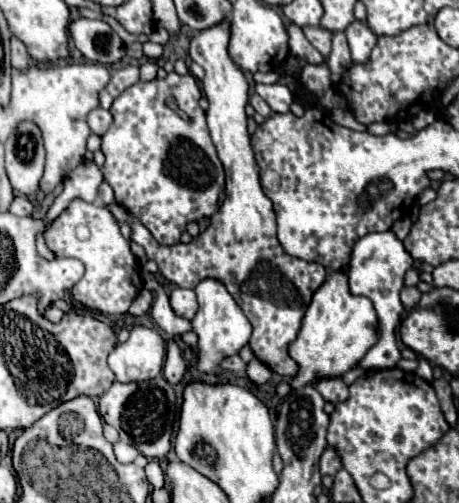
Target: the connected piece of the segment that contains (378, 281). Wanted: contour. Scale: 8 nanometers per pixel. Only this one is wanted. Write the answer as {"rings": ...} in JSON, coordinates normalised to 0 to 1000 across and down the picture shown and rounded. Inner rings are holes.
{"rings":[[[841,457],[832,465],[819,465],[819,461],[797,465],[767,493],[763,521],[749,537],[754,549],[758,549],[763,584],[806,592],[810,604],[815,604],[815,616],[824,624],[824,636],[828,636],[828,676],[802,696],[802,704],[780,724],[797,736],[845,736],[845,732],[858,732],[871,716],[871,696],[863,688],[858,660],[863,660],[863,648],[871,640],[871,624],[880,616],[880,608],[871,600],[871,577],[880,569],[880,545],[898,529],[898,521],[902,517],[893,513],[893,505],[885,505],[885,493],[858,469],[854,457]]]}

